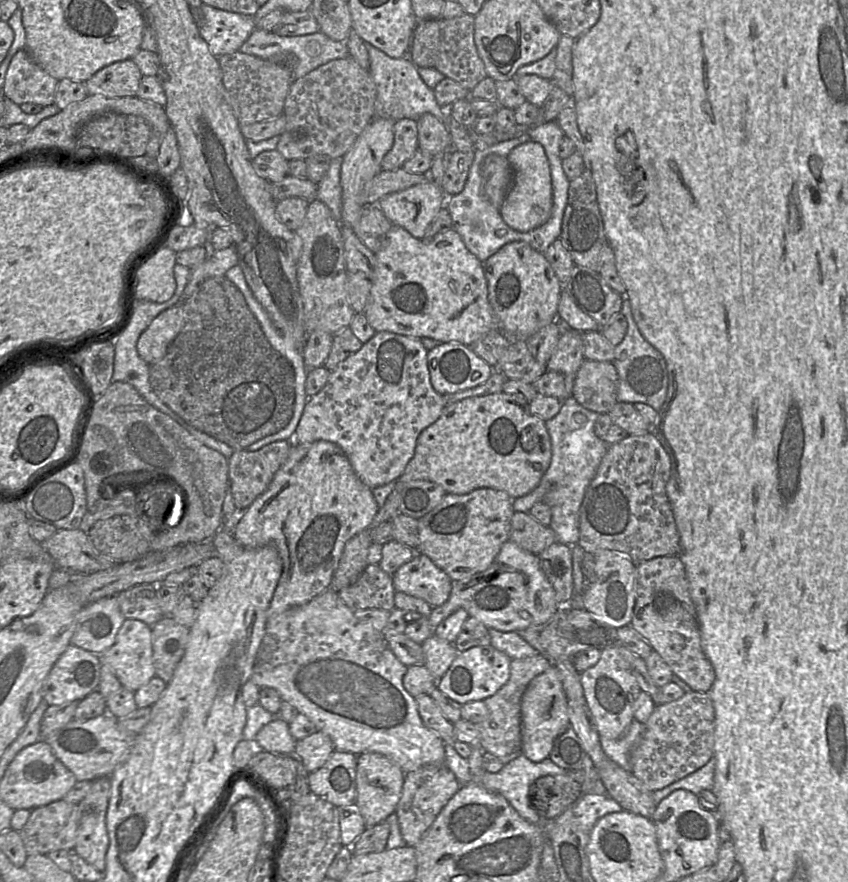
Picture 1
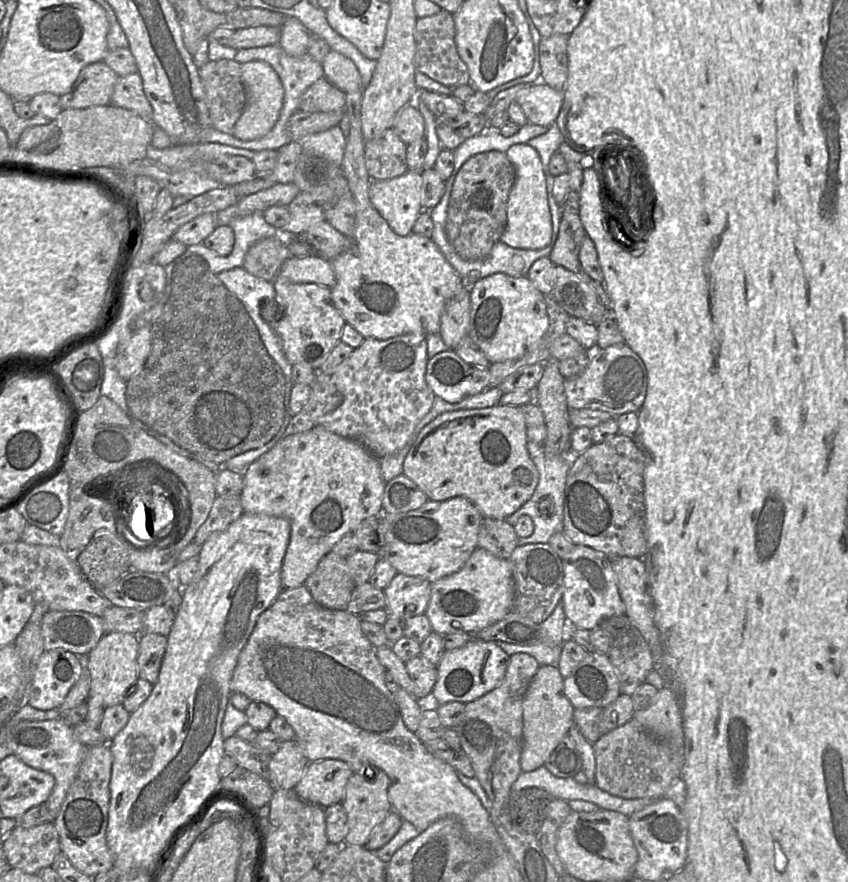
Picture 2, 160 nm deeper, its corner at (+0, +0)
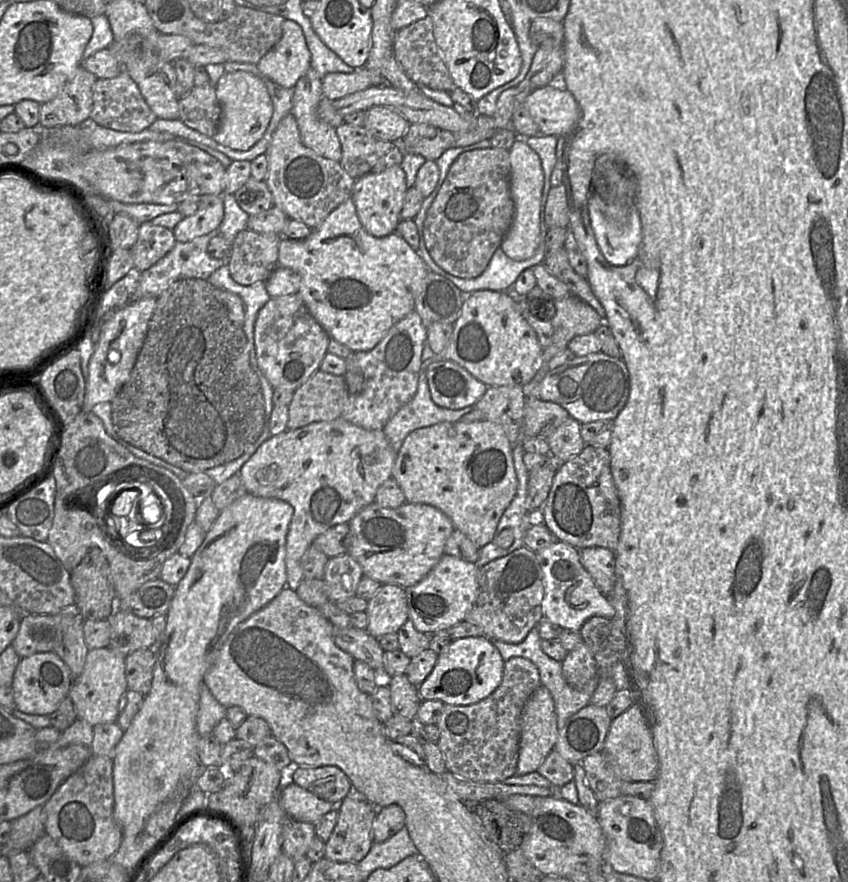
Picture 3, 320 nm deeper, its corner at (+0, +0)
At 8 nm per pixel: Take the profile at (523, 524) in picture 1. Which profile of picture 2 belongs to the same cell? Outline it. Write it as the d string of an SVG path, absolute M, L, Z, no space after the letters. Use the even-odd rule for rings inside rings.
M484 517L478 532L478 548L483 548L498 558L509 559L518 547L519 537L514 526L504 519Z

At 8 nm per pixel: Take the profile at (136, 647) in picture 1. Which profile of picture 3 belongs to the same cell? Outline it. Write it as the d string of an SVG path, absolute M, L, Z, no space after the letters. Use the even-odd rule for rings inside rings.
M110 647L89 650L82 673L73 679L68 693L77 717L92 725L116 722L128 691L125 676L125 658Z

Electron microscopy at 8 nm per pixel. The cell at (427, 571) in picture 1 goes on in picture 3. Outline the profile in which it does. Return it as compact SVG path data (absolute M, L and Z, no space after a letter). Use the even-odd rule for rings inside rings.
M395 584L381 585L368 600L366 630L375 638L396 633L409 619L405 588Z

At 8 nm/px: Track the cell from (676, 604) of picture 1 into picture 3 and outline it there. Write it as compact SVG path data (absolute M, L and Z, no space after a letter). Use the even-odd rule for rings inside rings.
M603 547L578 549L580 561L600 591L607 595L614 586L615 554Z

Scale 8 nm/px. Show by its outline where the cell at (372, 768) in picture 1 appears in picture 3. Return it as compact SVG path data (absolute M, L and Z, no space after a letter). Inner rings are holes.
M351 792L339 804L338 819L325 844L324 858L335 862L360 862L373 844L373 824L378 807Z

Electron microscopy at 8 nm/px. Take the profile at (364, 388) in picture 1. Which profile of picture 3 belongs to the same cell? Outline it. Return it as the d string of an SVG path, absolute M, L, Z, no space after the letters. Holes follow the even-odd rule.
M412 310L410 313L408 313L405 317L400 319L398 322L396 322L390 330L387 332L387 334L374 346L372 349L368 351L357 351L357 352L352 352L351 355L345 359L346 360L346 368L347 368L347 363L348 364L356 364L359 369L362 371L363 377L364 377L364 382L363 382L363 388L361 389L360 392L356 394L349 394L347 397L347 400L343 406L342 412L340 417L345 419L348 422L351 422L355 425L358 425L360 427L363 427L368 430L381 430L384 428L388 420L404 405L406 404L415 394L418 386L418 379L421 375L421 370L422 370L422 359L421 359L421 354L423 350L423 346L426 342L426 337L427 337L427 330L425 325L423 324L420 316L416 312L416 310Z

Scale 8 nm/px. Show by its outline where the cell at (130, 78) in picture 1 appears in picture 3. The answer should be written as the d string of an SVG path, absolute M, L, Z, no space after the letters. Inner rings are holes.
M79 66L57 96L40 104L39 123L45 128L79 125L93 109L93 87L97 77Z

